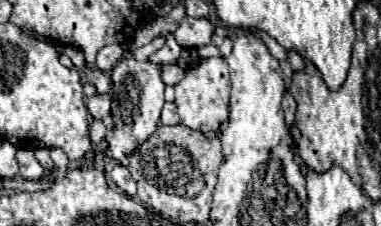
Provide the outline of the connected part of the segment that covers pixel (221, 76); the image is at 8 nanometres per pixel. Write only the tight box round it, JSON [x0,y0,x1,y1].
[175,56,231,134]

